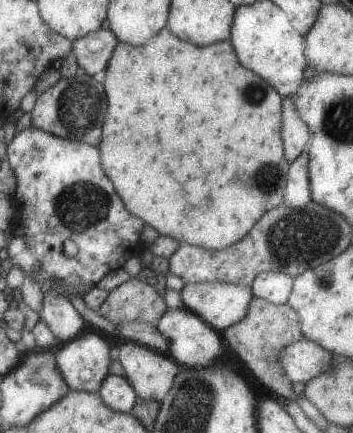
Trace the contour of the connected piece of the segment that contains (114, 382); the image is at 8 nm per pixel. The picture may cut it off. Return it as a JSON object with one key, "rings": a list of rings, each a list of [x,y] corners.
{"rings":[[[108,374],[102,382],[99,394],[104,403],[114,411],[130,414],[136,405],[136,392],[122,376]]]}

